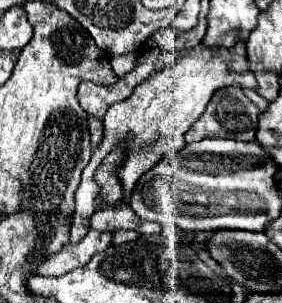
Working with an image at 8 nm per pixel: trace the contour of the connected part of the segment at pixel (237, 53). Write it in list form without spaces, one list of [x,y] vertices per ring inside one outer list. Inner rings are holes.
[[[238,40],[238,44],[230,48],[206,48],[204,44],[198,44],[190,48],[188,54],[176,56],[174,66],[166,66],[154,72],[142,84],[138,84],[138,88],[134,88],[134,92],[126,100],[108,108],[104,116],[104,138],[92,154],[90,164],[84,168],[80,186],[76,190],[76,212],[74,226],[70,228],[70,242],[78,242],[88,232],[88,216],[100,210],[100,204],[96,202],[100,188],[94,180],[94,172],[102,162],[102,156],[106,156],[118,140],[130,142],[124,164],[118,170],[118,178],[124,184],[124,202],[128,202],[132,196],[132,188],[142,174],[154,168],[162,156],[176,154],[184,148],[184,134],[202,116],[206,104],[216,90],[228,86],[256,88],[256,78],[250,72],[244,42],[246,40]]]

